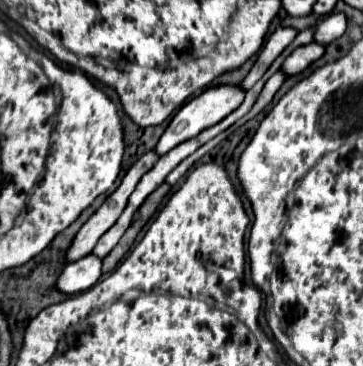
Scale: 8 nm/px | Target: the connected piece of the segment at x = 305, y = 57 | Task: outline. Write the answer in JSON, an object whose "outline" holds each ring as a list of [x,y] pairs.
{"outline":[[[316,41],[308,43],[308,45],[302,45],[302,47],[294,49],[294,51],[286,57],[286,61],[284,61],[284,65],[282,65],[282,71],[284,71],[288,77],[290,77],[290,75],[298,75],[298,73],[302,73],[312,61],[320,59],[320,57],[324,55],[324,51],[326,51],[326,45],[316,43]]]}

